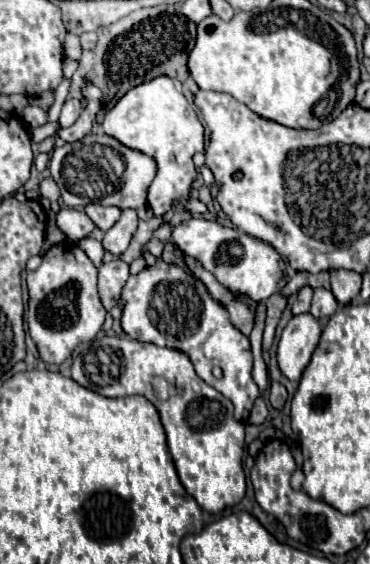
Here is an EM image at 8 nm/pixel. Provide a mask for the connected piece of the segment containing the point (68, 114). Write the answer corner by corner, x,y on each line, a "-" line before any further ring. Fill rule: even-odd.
66,99
64,107
62,107
62,113
60,113
60,119
58,119
58,125
60,127
70,127
76,123
78,115
80,115
80,109
82,109
82,103
76,101
76,99

